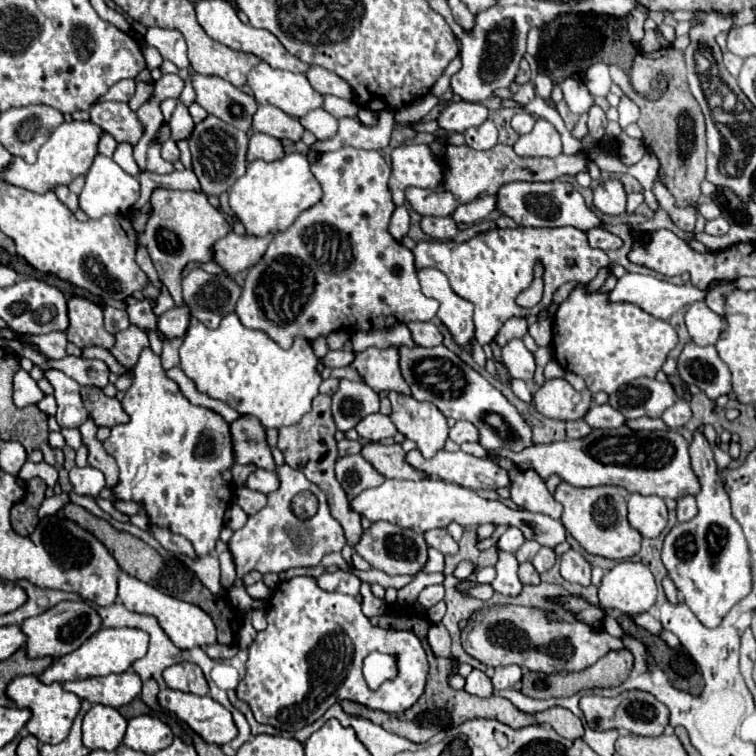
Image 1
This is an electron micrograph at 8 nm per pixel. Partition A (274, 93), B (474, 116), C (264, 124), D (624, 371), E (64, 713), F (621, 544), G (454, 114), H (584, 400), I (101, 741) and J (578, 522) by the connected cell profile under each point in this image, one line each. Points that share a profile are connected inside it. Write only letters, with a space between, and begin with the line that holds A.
A
B G
C
D
E
F J
H
I

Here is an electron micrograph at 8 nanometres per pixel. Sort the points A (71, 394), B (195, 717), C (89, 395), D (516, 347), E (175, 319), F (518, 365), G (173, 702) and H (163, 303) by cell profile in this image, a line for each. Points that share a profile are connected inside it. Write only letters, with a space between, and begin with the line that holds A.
A
B G
C
D F
E
H

